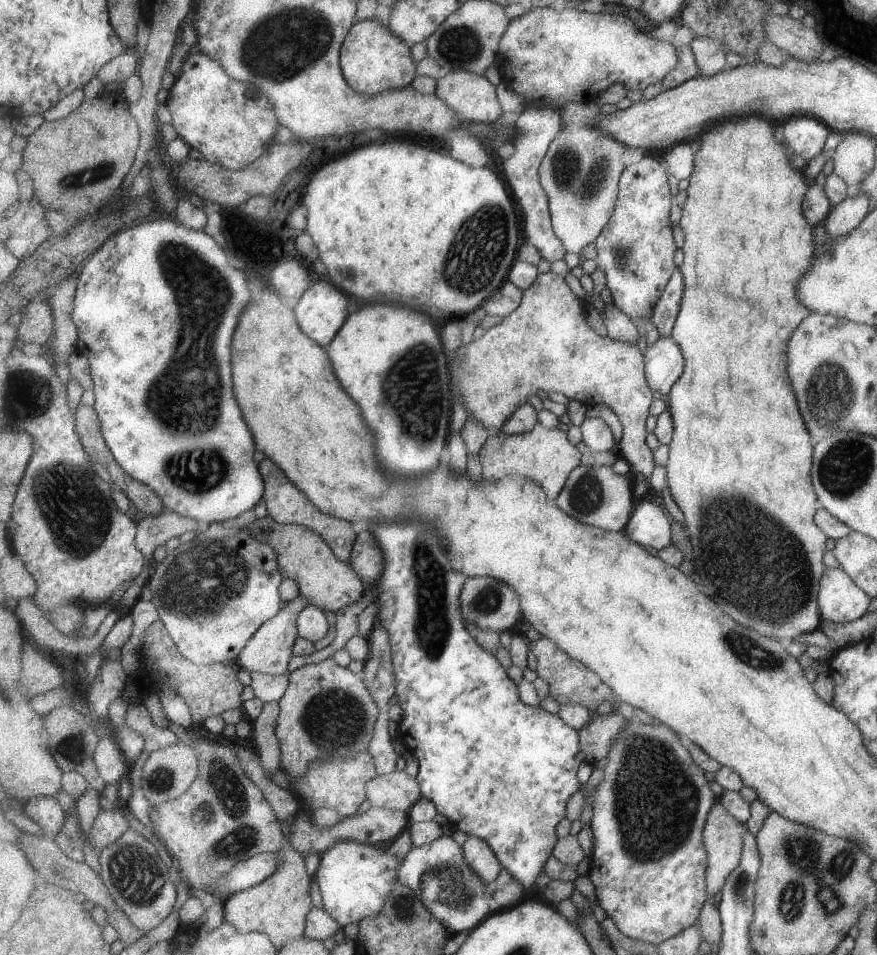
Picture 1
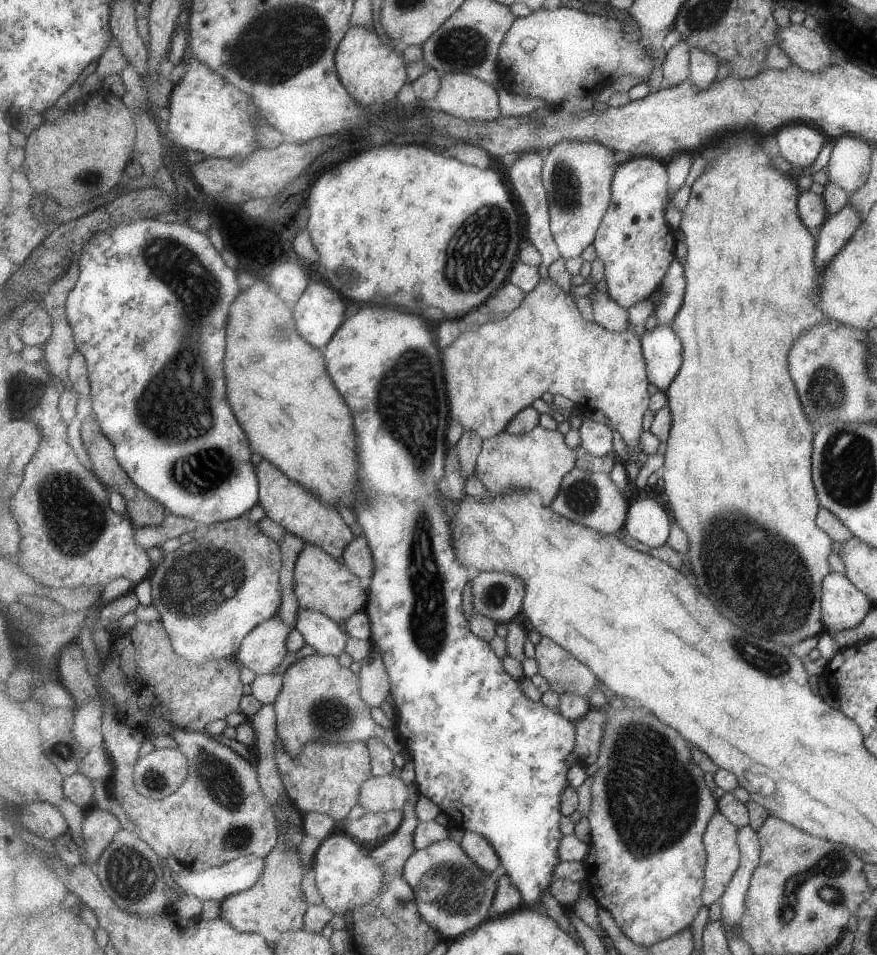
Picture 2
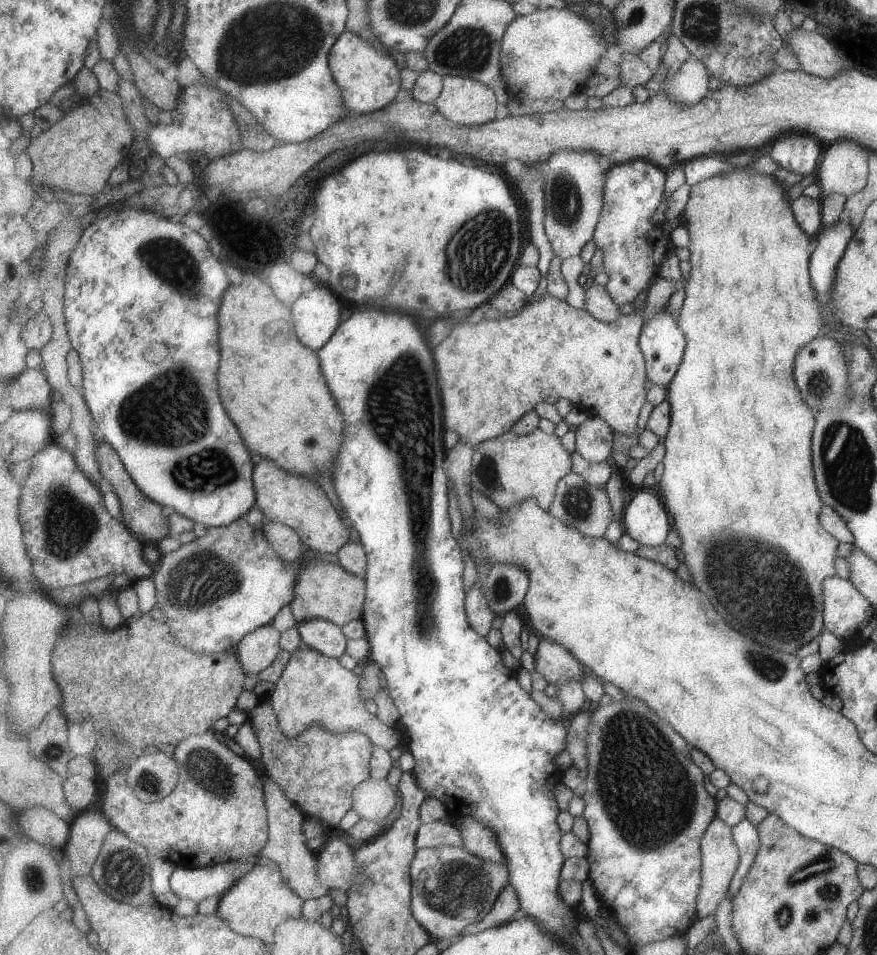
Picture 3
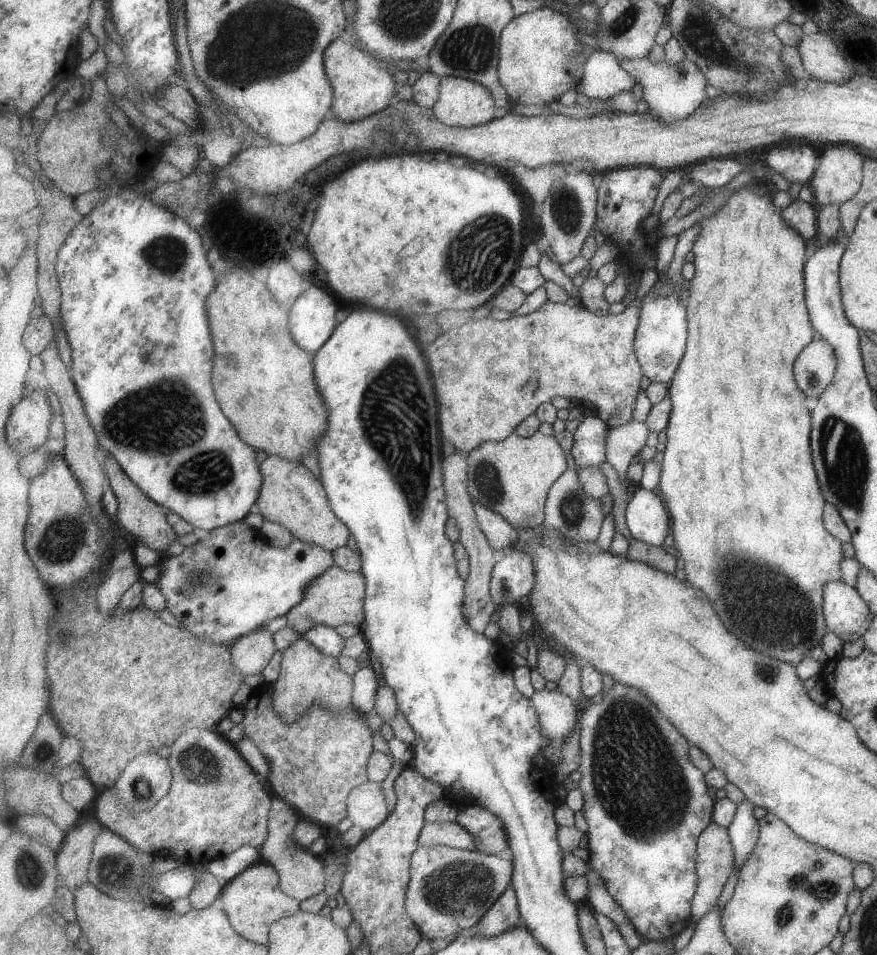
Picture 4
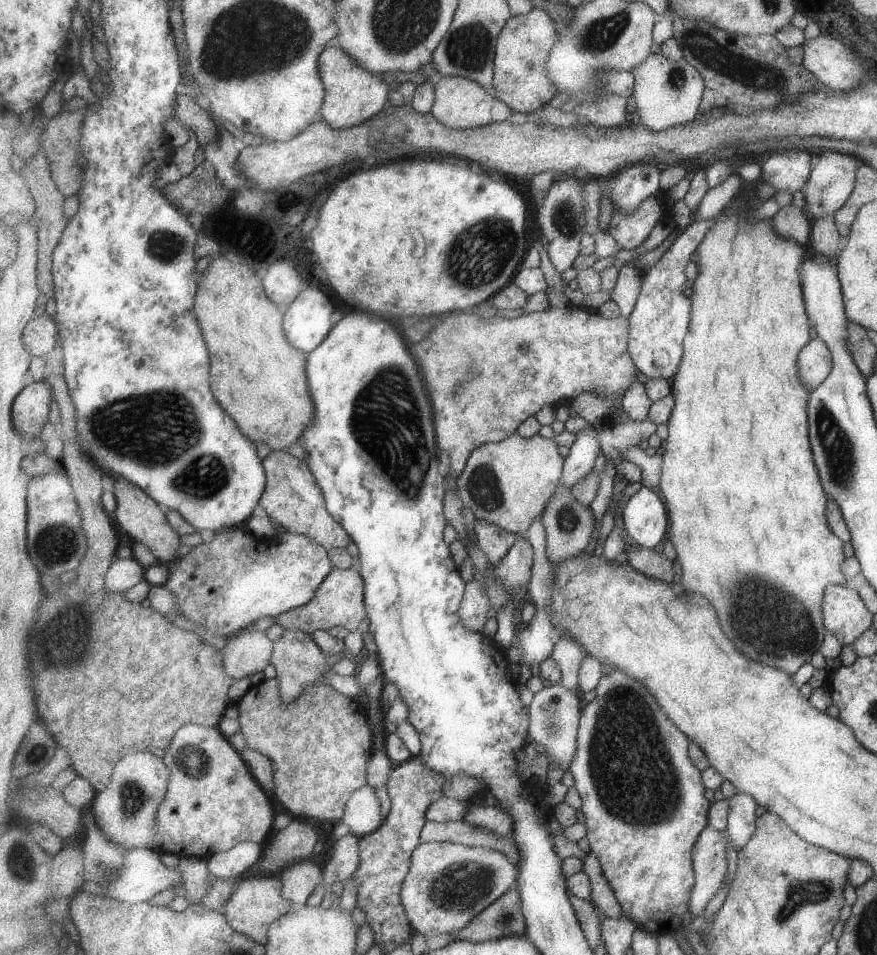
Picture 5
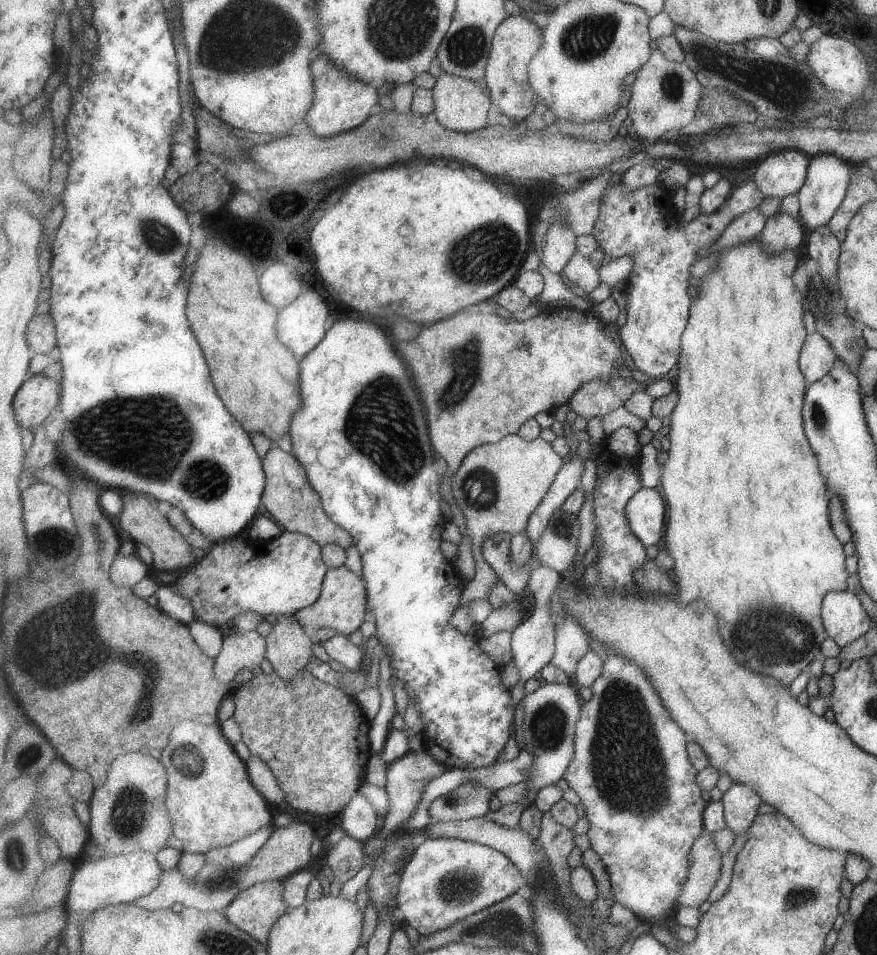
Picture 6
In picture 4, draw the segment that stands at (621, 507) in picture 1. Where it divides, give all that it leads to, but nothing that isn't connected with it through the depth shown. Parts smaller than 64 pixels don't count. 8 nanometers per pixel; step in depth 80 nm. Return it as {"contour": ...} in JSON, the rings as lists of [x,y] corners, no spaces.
{"contour":[[[573,464],[573,468],[569,468],[568,472],[552,487],[547,504],[545,504],[545,520],[543,520],[545,528],[557,530],[574,545],[595,543],[601,534],[601,526],[606,517],[601,500],[595,500],[585,494],[585,490],[579,482],[579,476],[580,474]]]}

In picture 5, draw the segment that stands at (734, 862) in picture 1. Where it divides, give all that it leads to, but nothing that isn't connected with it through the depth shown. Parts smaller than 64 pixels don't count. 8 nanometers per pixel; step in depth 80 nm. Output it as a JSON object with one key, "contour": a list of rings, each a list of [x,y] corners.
{"contour":[[[709,826],[697,840],[693,852],[693,868],[696,884],[693,884],[690,912],[696,916],[704,914],[709,900],[721,891],[728,867],[728,838],[725,832],[719,832]]]}

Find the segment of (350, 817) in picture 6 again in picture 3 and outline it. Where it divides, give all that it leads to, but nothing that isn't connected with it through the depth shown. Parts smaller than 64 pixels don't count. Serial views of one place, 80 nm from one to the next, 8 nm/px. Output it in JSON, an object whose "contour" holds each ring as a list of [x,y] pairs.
{"contour":[[[370,779],[353,792],[353,809],[360,820],[381,822],[399,805],[397,790],[387,780]]]}

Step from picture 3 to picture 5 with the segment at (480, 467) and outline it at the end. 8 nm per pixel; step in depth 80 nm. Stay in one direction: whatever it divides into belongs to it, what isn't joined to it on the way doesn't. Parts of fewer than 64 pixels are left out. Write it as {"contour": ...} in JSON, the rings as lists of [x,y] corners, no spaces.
{"contour":[[[514,433],[502,442],[483,444],[472,453],[458,478],[459,496],[476,520],[495,524],[509,531],[513,537],[525,535],[556,492],[565,460],[559,454],[559,444],[554,439],[549,440],[540,434],[525,439]]]}

